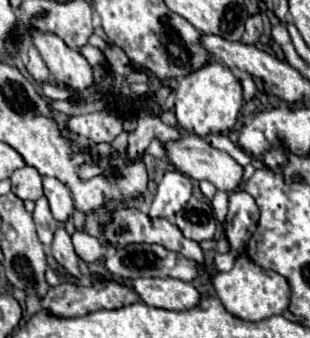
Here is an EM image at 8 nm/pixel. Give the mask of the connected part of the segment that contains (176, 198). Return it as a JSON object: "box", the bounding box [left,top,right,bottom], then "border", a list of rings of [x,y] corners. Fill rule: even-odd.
{"box":[149,169,193,219],"border":[[[177,169],[167,171],[163,175],[163,179],[159,181],[157,195],[155,195],[155,201],[151,205],[149,215],[171,219],[189,201],[191,191],[193,191],[191,179],[185,173],[181,173]]]}

